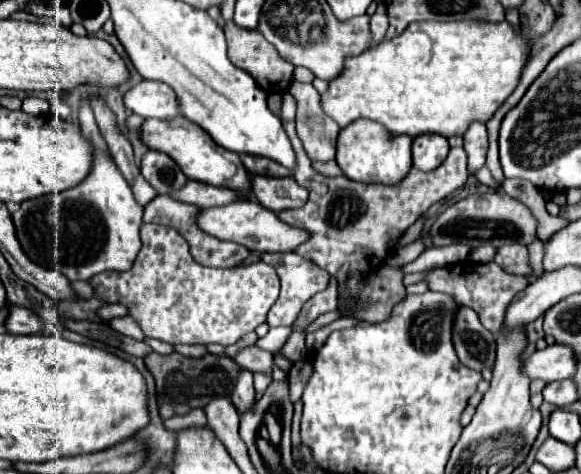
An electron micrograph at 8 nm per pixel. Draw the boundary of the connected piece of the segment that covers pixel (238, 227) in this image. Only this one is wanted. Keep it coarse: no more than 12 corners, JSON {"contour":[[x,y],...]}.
{"contour":[[255,200],[207,208],[199,228],[251,252],[295,252],[311,234]]}

